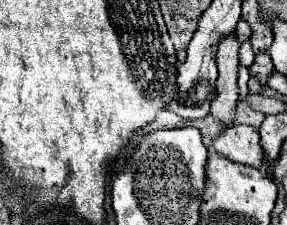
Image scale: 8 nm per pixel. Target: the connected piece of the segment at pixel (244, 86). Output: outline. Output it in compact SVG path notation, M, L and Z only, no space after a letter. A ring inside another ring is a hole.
M239 66L239 73L238 73L238 87L239 87L239 99L237 104L244 100L244 98L248 95L248 80L250 78L248 68L245 66Z

